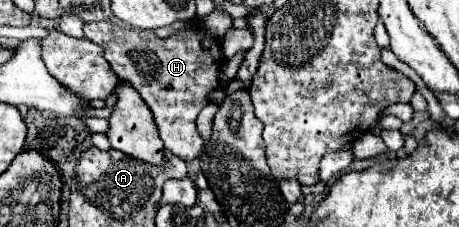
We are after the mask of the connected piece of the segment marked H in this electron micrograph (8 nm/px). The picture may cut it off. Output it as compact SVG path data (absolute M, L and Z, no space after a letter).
M112 22L84 24L84 36L104 48L104 58L118 78L130 82L148 104L164 150L184 162L192 162L204 144L194 122L202 106L208 104L208 94L216 88L224 62L220 42L208 32L194 28L178 32L172 38L156 38L152 30L126 30Z

